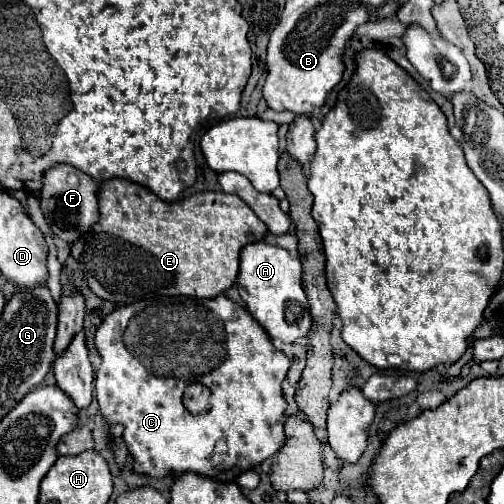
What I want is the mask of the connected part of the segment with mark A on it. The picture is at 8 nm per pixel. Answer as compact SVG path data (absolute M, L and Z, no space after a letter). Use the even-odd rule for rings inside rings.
M264 241L246 245L240 253L240 271L236 283L242 301L268 337L280 339L282 343L294 343L298 337L304 337L310 331L312 319L308 299L302 289L302 265L300 259L290 255L286 249L268 245Z

